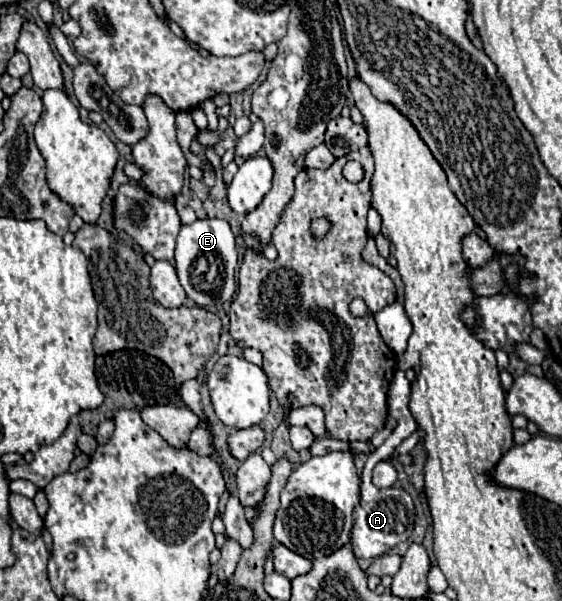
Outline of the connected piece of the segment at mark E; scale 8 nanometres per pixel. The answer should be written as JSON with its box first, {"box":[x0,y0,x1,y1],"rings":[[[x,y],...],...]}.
{"box":[174,218,238,306],"rings":[[[202,218],[192,224],[184,224],[176,238],[174,264],[188,298],[198,306],[230,302],[234,294],[234,270],[238,266],[238,252],[230,224],[222,218]]]}

